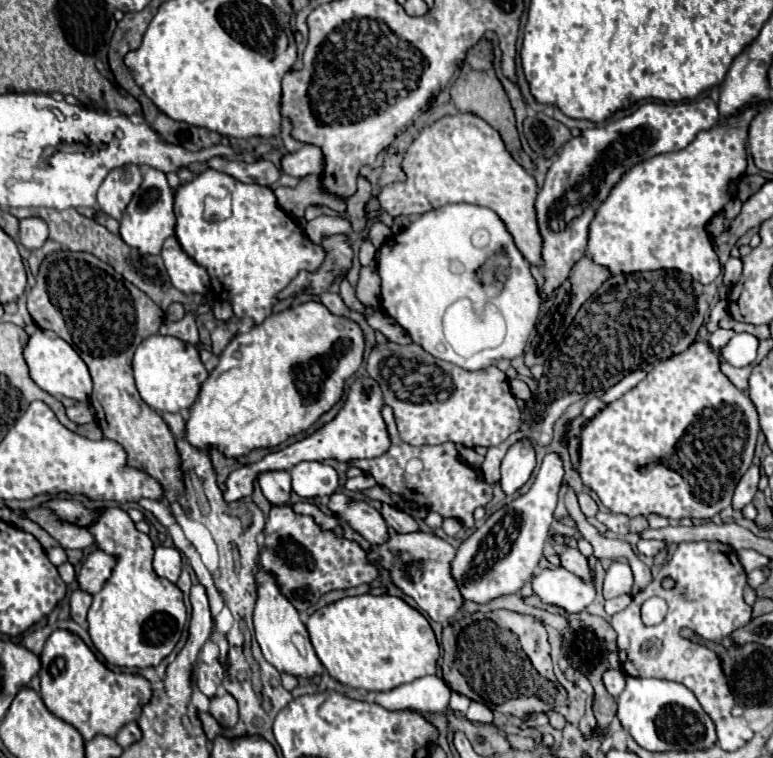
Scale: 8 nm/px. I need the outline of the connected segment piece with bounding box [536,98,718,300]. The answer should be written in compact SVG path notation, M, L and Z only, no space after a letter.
M702 98L702 100L694 100L694 102L678 102L678 104L648 102L648 104L638 106L628 116L618 118L618 120L608 120L602 126L584 130L578 138L572 138L564 144L564 150L560 150L558 160L550 166L546 182L536 198L536 216L538 216L538 230L542 236L542 262L544 262L542 264L542 276L544 276L542 292L546 294L546 300L554 298L556 288L560 288L566 282L572 266L580 258L584 258L586 240L588 240L588 224L594 218L596 206L600 206L600 202L604 202L604 198L608 196L612 186L620 180L620 176L632 164L638 164L646 158L652 158L656 154L664 154L664 152L682 150L684 146L688 146L694 140L694 136L700 130L708 130L716 122L718 122L718 106L710 98Z

